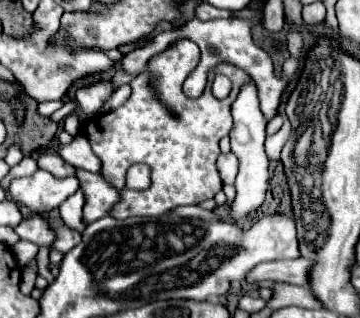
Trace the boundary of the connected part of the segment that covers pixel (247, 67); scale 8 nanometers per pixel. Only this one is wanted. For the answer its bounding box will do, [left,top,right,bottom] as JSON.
[119,17,304,121]

